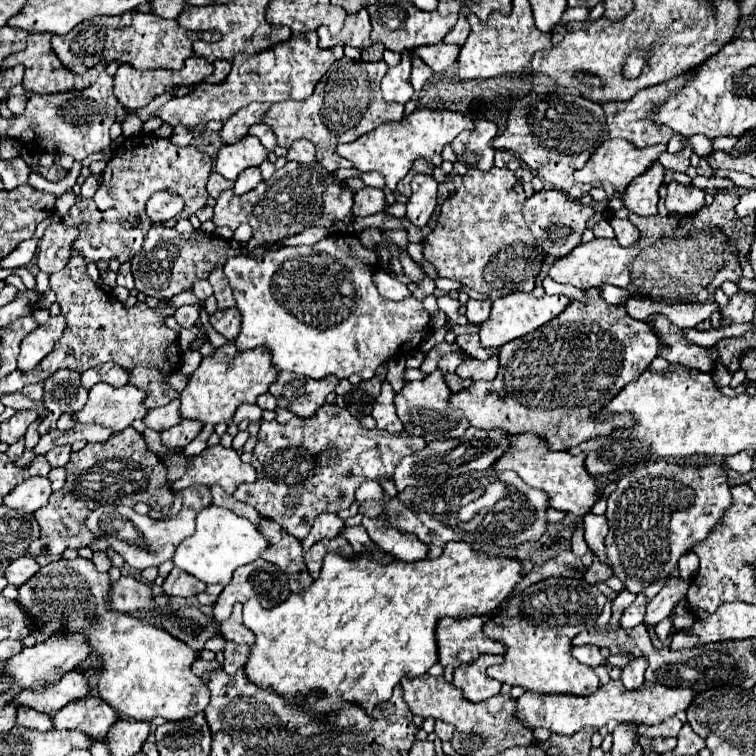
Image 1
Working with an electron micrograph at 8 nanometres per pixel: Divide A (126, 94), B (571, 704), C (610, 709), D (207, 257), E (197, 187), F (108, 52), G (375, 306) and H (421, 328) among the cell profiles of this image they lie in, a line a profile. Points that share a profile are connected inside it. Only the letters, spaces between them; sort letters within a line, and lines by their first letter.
A
B C
D
E
F
G H

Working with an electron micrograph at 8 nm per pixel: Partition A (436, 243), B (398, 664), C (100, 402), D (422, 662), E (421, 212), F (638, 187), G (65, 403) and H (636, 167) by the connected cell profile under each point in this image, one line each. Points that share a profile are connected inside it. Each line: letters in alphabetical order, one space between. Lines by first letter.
A
B D
C
E
F
G
H

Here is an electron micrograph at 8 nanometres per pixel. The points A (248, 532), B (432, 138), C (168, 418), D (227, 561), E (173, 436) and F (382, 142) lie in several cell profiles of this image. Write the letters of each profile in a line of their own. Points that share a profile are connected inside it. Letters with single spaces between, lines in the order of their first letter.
A D
B F
C
E

